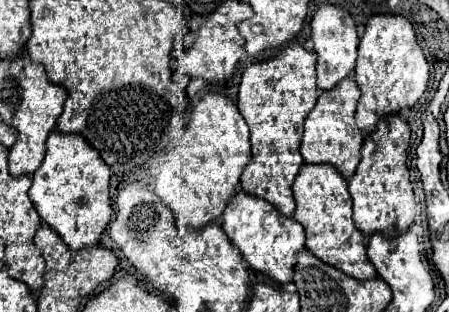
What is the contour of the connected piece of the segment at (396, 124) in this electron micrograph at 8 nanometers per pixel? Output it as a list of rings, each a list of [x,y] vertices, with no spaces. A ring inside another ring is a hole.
[[[389,115],[379,121],[377,131],[365,137],[361,149],[361,163],[355,175],[349,179],[349,193],[353,199],[353,223],[359,227],[365,239],[375,233],[385,233],[389,239],[407,231],[415,219],[415,201],[407,166],[409,125],[399,115]]]

